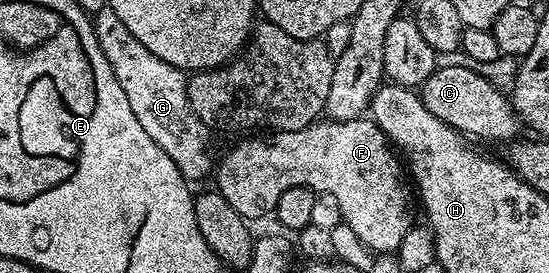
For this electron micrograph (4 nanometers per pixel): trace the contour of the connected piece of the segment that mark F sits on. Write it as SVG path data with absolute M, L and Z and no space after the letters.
M368 117L361 119L353 119L352 121L340 122L338 120L320 119L316 123L312 123L309 127L305 127L304 130L290 130L268 133L265 135L254 135L248 138L246 141L240 142L236 147L232 148L224 157L220 159L217 164L214 178L216 177L216 189L221 193L229 205L236 209L236 213L240 213L243 219L247 221L255 221L266 214L270 215L276 208L276 205L282 197L282 194L288 189L292 189L294 186L309 187L315 194L330 195L337 203L342 216L341 220L349 225L349 228L356 233L356 237L360 241L364 242L364 245L374 252L375 254L391 254L397 252L400 242L404 239L408 229L414 226L414 195L411 188L404 183L402 177L402 171L404 175L404 167L399 161L394 158L395 152L391 145L389 138L383 133L382 130L374 123L374 121Z

